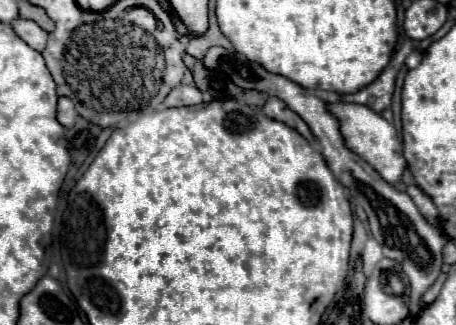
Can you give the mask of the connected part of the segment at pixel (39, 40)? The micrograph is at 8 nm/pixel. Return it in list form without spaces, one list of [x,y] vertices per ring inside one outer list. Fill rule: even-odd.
[[[18,18],[18,20],[14,20],[14,22],[12,22],[12,28],[14,28],[14,32],[16,32],[16,34],[18,34],[18,36],[28,44],[28,46],[32,46],[32,48],[34,48],[34,50],[38,50],[38,52],[42,52],[42,50],[44,50],[48,32],[44,32],[36,22]]]

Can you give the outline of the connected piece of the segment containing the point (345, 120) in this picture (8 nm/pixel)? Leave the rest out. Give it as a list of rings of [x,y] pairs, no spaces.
[[[330,104],[330,110],[334,116],[340,120],[342,136],[346,140],[346,146],[356,152],[362,160],[366,160],[370,166],[376,168],[376,172],[388,182],[388,184],[398,184],[402,180],[402,174],[406,170],[406,158],[402,156],[402,142],[396,134],[394,124],[386,122],[380,114],[374,110],[362,106],[362,104]]]

